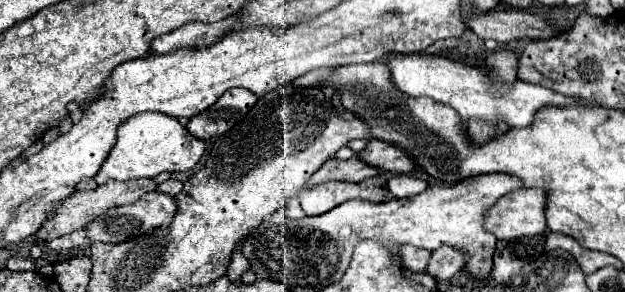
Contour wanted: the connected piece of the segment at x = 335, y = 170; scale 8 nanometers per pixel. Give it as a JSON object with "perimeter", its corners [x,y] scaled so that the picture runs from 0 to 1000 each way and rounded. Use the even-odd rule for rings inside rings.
{"perimeter":[[[573,534],[560,541],[560,548],[541,548],[531,541],[525,548],[493,623],[493,637],[506,637],[525,616],[557,616],[557,623],[579,623],[586,610],[605,603],[608,589],[602,582],[602,568],[586,568],[586,555],[579,555]]]}

